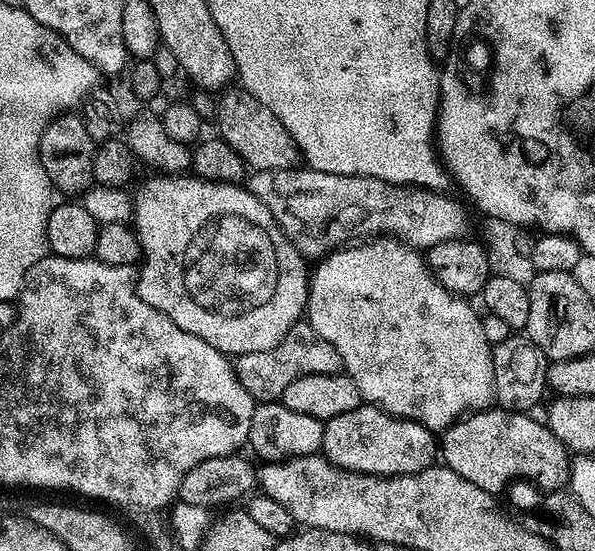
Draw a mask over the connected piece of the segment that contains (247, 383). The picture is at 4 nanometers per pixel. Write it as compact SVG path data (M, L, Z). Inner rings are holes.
M300 318L295 325L273 346L273 350L257 350L253 354L241 354L234 357L233 371L236 378L245 386L245 390L251 399L261 404L273 404L282 401L285 390L297 378L305 378L309 374L333 374L340 375L343 372L341 354L337 349L325 342L317 330L305 318Z

